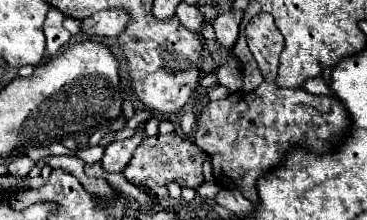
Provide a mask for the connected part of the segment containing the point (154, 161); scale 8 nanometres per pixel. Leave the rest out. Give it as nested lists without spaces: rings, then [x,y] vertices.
[[[158,133],[154,137],[146,137],[146,141],[142,141],[142,145],[138,145],[138,149],[134,151],[134,155],[130,159],[130,165],[122,173],[134,185],[156,191],[158,201],[162,201],[168,197],[166,183],[170,183],[170,181],[176,181],[182,187],[198,189],[204,181],[202,161],[204,161],[204,151],[198,145],[194,145],[190,139],[184,139],[176,133],[172,133],[172,135]]]

